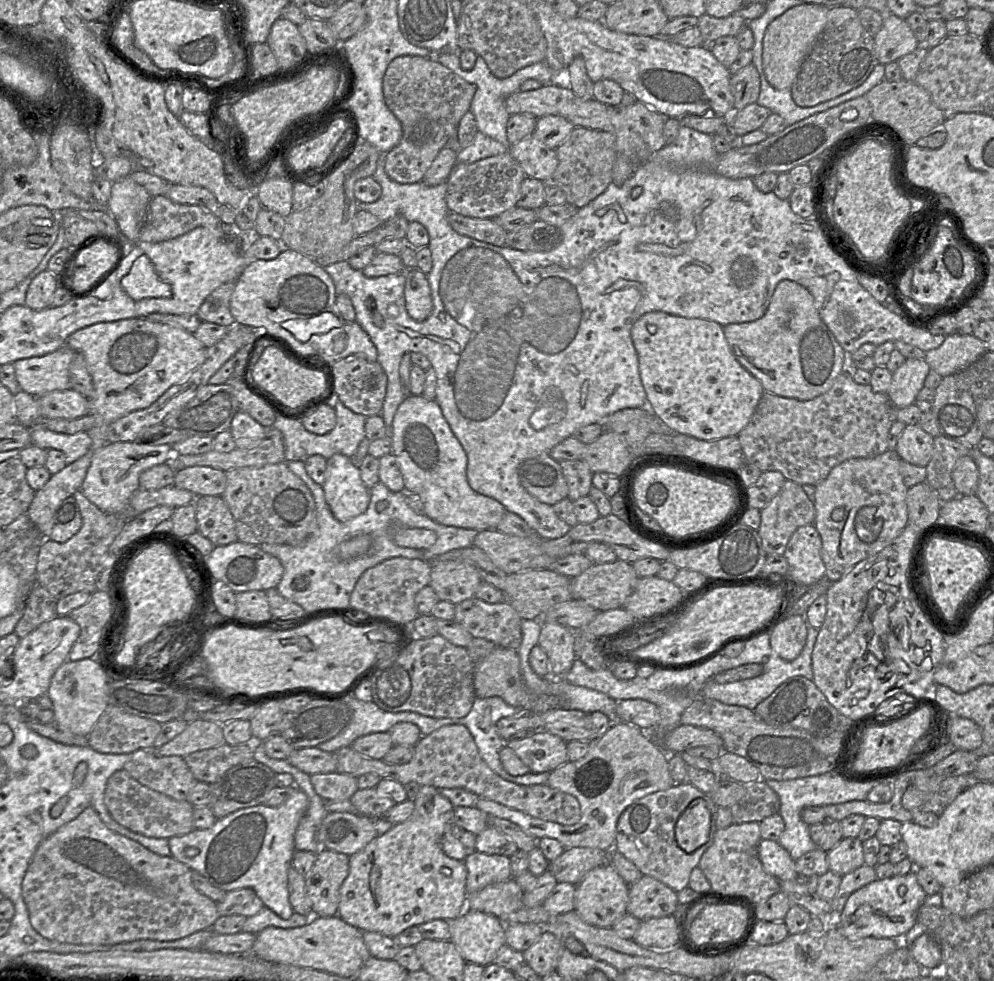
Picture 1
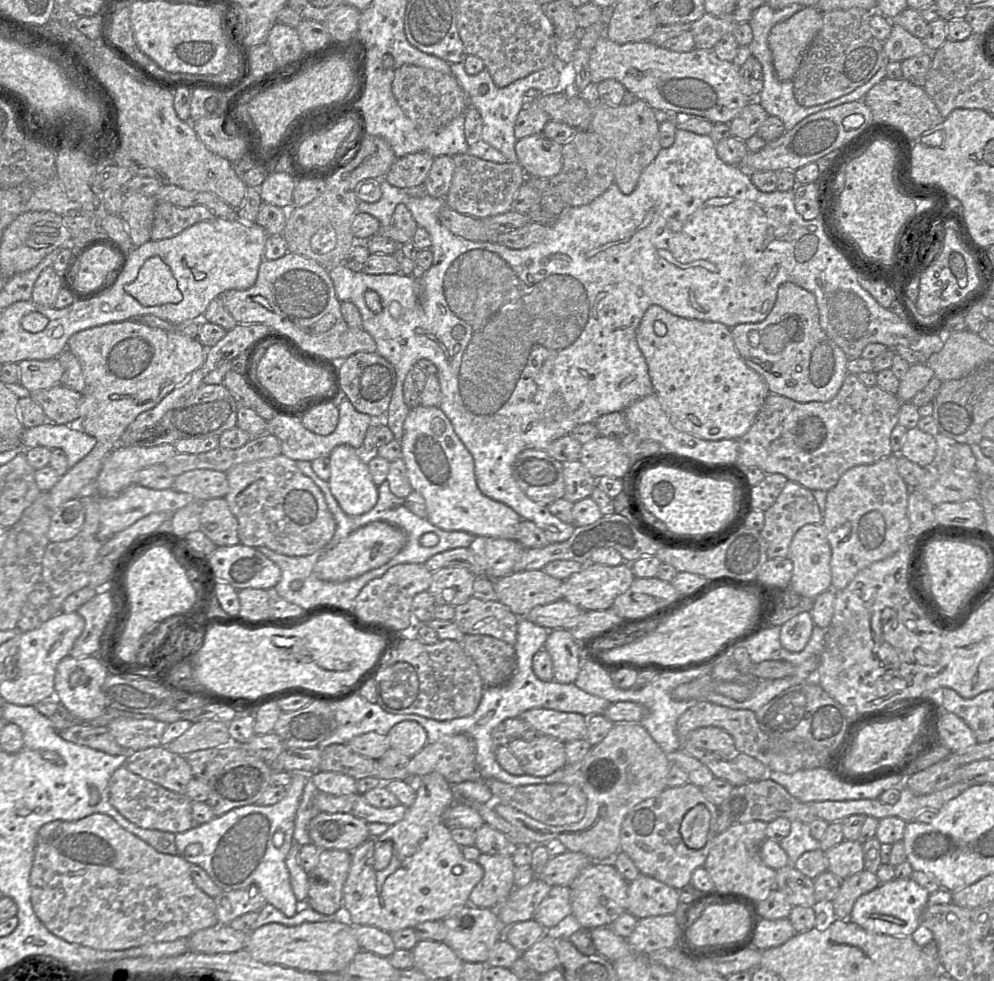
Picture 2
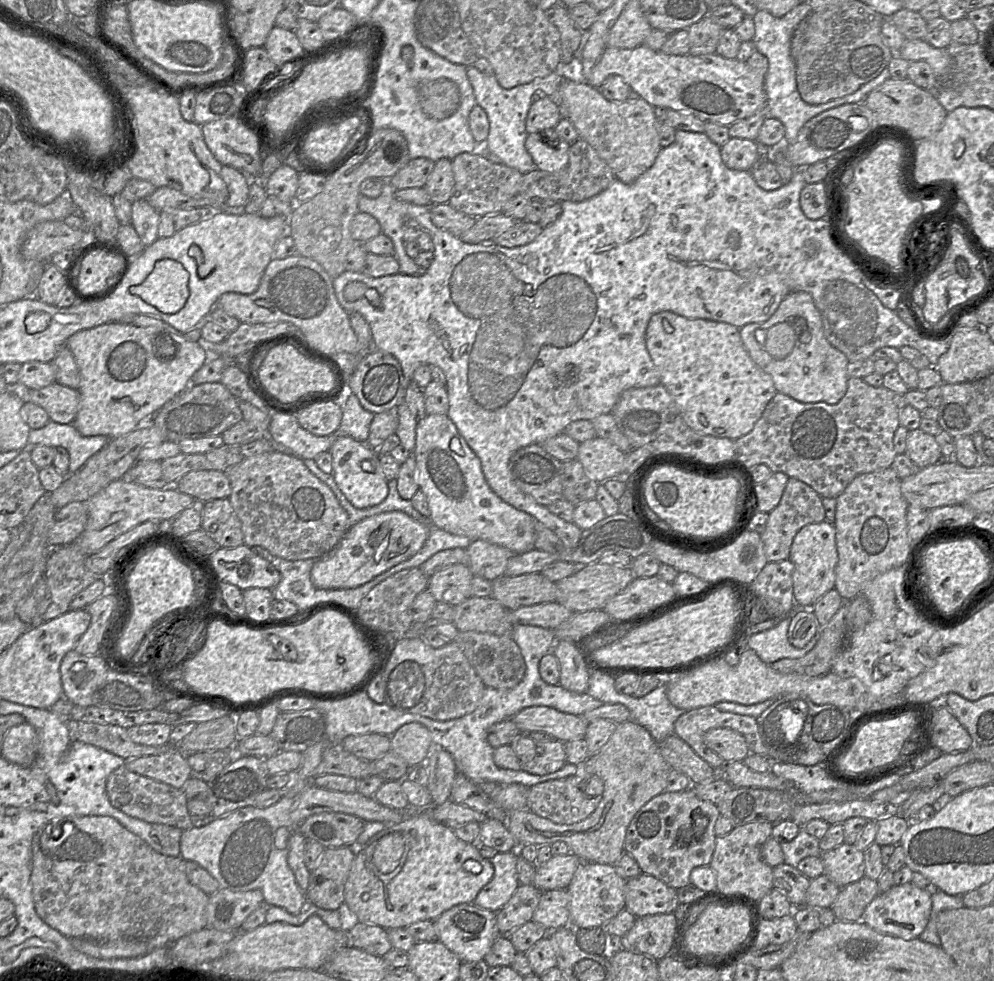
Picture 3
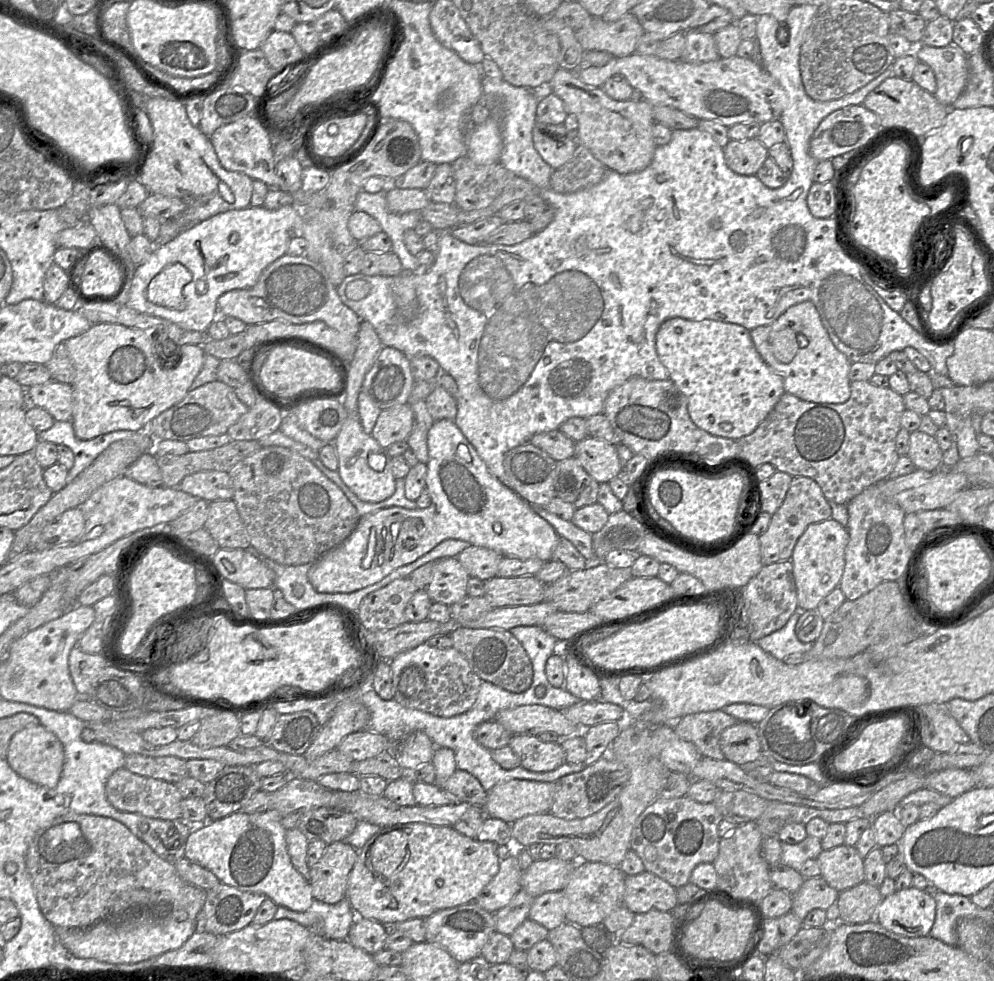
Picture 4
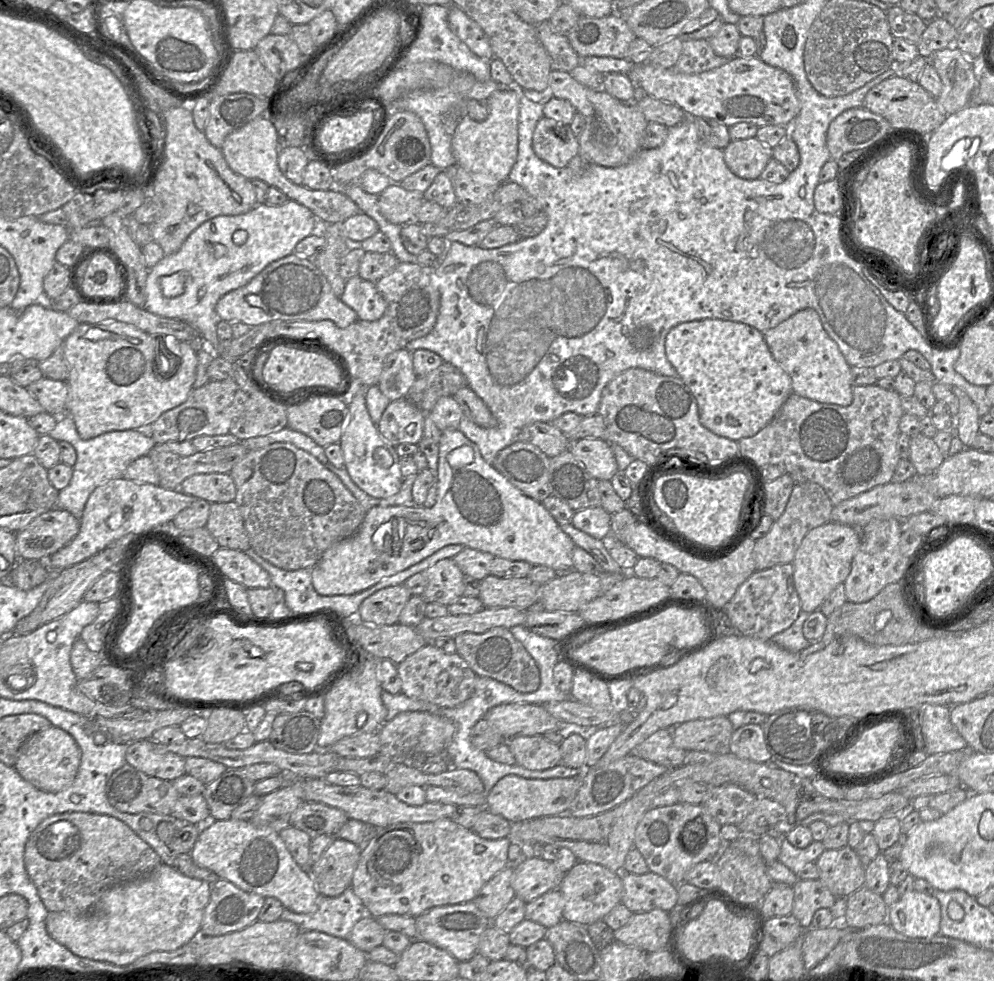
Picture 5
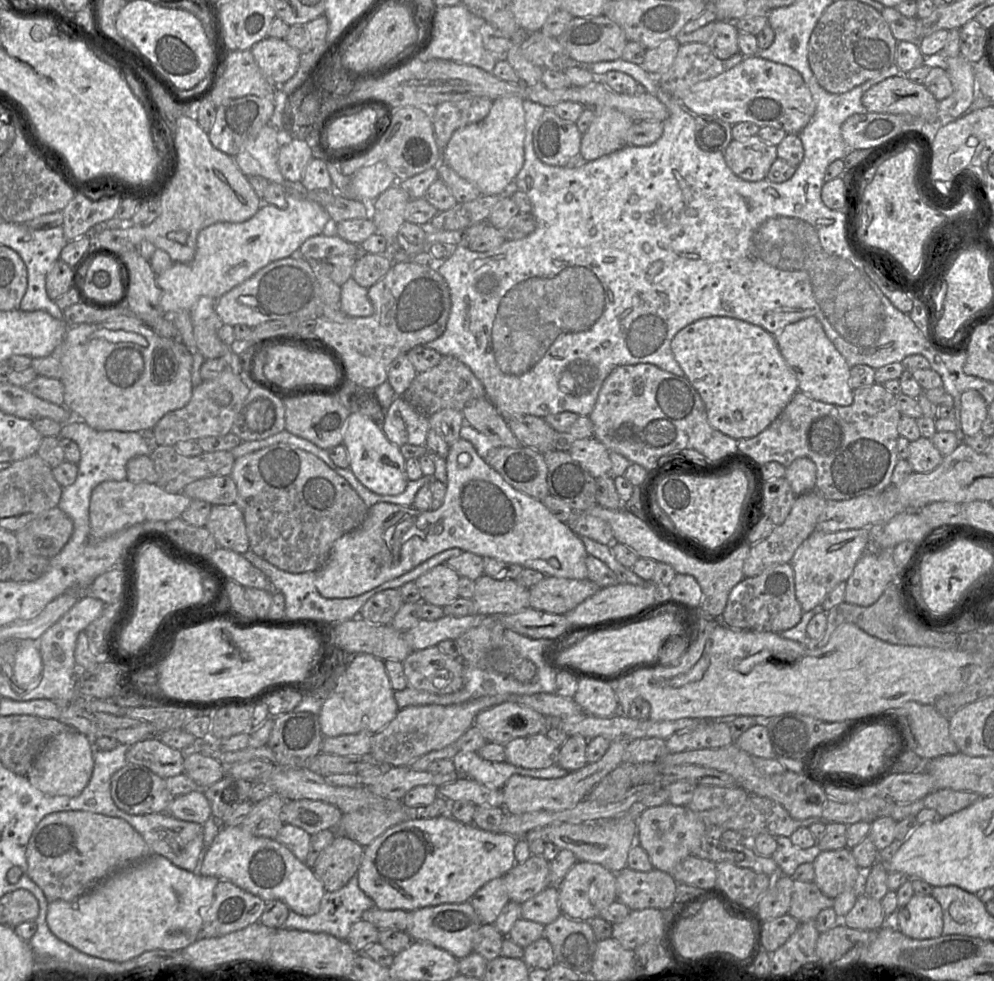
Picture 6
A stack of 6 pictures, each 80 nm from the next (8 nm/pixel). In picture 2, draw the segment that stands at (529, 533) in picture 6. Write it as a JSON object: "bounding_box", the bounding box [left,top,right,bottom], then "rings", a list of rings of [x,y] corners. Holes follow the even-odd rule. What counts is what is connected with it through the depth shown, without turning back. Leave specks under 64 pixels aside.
{"bounding_box":[314,405,522,582],"rings":[[[419,405],[411,409],[404,422],[401,446],[408,479],[413,490],[424,498],[427,519],[432,525],[445,531],[464,531],[474,536],[516,540],[522,518],[509,506],[486,497],[478,488],[473,458],[440,407]],[[372,522],[356,531],[337,545],[329,545],[314,566],[317,578],[327,582],[344,582],[381,567],[396,556],[406,545],[405,533],[386,522]]]}

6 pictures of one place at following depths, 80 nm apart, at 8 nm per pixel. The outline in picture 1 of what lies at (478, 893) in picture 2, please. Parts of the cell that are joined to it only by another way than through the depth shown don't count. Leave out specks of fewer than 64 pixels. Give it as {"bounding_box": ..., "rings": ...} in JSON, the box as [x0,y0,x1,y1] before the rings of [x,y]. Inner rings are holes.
{"bounding_box":[463,851,512,896],"rings":[[[470,851],[463,862],[467,869],[467,896],[488,885],[501,883],[512,878],[510,859],[506,856]]]}

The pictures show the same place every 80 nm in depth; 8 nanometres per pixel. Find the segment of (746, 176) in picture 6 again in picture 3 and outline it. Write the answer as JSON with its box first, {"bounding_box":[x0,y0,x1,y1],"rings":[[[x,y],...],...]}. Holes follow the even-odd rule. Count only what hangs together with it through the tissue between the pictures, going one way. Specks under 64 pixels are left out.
{"bounding_box":[720,137,761,171],"rings":[[[730,137],[720,153],[723,163],[735,170],[751,171],[761,160],[755,140]]]}

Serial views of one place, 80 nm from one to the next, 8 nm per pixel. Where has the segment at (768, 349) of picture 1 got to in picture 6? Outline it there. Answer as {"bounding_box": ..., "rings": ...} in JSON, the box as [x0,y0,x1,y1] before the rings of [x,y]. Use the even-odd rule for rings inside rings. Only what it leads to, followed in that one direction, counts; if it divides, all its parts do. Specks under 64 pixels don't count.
{"bounding_box":[773,316,853,406],"rings":[[[809,316],[790,323],[773,336],[782,356],[796,375],[798,391],[828,404],[849,406],[853,403],[853,389],[849,385],[851,367],[827,337],[816,317]]]}

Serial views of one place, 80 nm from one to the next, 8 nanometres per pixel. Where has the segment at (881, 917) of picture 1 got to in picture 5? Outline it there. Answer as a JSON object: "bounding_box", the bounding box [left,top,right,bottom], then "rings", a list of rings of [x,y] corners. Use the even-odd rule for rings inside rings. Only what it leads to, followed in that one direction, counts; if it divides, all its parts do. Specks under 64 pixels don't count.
{"bounding_box":[886,890,940,938],"rings":[[[912,890],[888,907],[886,921],[909,938],[933,937],[939,933],[940,903],[932,894]]]}

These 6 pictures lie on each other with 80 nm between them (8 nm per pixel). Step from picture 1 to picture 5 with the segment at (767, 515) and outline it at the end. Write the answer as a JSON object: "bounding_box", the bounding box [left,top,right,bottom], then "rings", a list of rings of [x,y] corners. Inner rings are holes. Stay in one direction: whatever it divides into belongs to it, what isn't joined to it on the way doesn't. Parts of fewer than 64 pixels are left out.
{"bounding_box":[753,482,833,571],"rings":[[[814,482],[796,483],[783,514],[774,521],[769,532],[755,541],[753,559],[756,571],[793,562],[795,553],[806,534],[831,521],[833,505],[824,489]]]}

